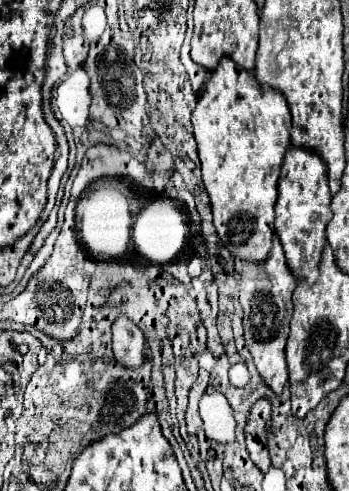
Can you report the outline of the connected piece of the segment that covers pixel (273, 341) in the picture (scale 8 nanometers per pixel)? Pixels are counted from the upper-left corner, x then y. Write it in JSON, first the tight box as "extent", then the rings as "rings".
{"extent":[240,236,296,396],"rings":[[[274,236],[274,244],[270,256],[262,264],[244,264],[242,282],[240,282],[240,304],[244,310],[244,340],[250,350],[254,364],[262,376],[262,380],[270,386],[270,390],[280,396],[288,382],[288,368],[284,358],[284,344],[290,330],[292,318],[292,292],[296,288],[296,280],[286,264],[282,244]]]}

